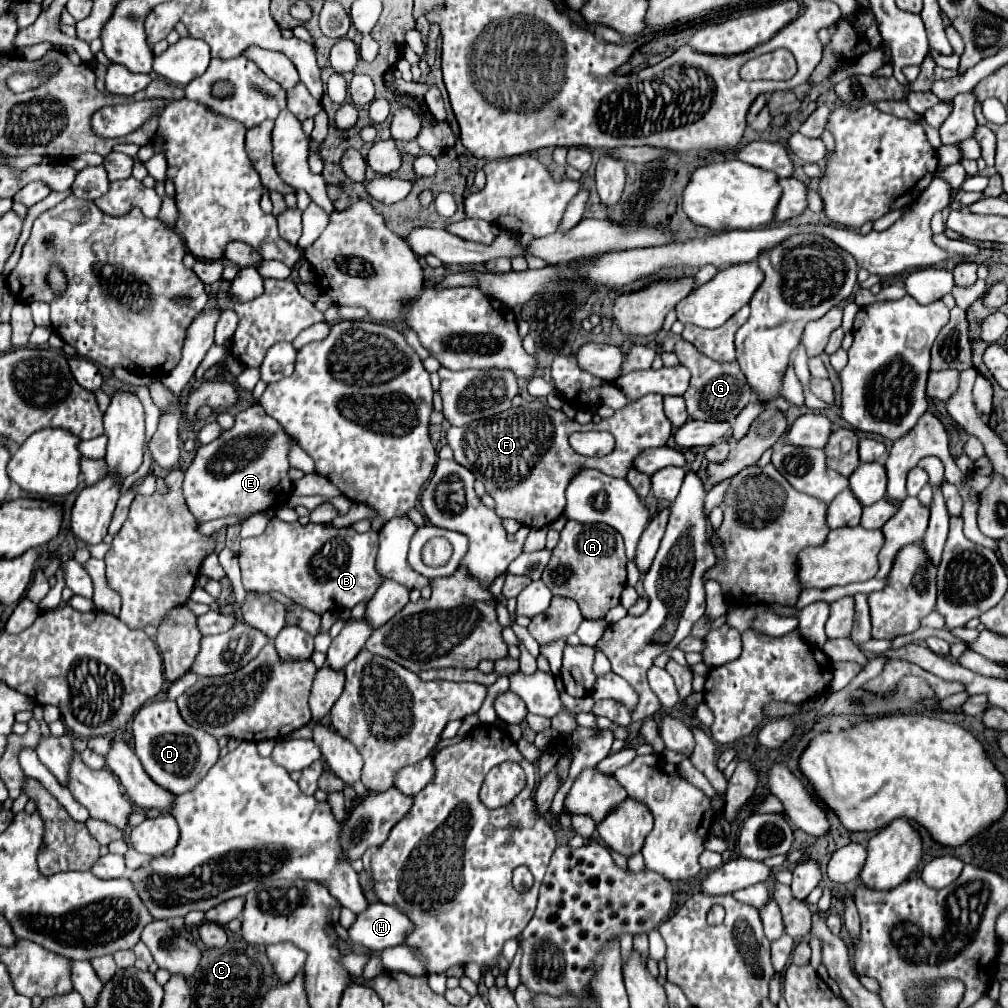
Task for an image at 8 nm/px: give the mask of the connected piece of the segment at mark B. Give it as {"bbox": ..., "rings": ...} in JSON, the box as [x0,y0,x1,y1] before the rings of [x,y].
{"bbox":[238,518,380,612],"rings":[[[274,518],[266,532],[256,536],[256,538],[246,538],[240,544],[238,560],[240,560],[240,570],[242,570],[242,580],[244,588],[260,590],[260,592],[270,592],[276,590],[288,598],[292,598],[296,604],[316,612],[338,612],[344,608],[354,608],[362,600],[370,600],[372,594],[380,588],[380,574],[376,572],[374,560],[378,552],[378,532],[370,530],[366,534],[358,534],[352,528],[334,528],[330,524],[306,524],[302,526],[300,522],[282,522]]]}

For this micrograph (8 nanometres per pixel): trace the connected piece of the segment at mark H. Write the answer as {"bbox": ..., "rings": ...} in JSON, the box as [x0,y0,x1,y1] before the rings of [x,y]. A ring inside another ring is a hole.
{"bbox":[348,902,414,950],"rings":[[[376,902],[370,904],[364,914],[358,914],[356,922],[348,930],[350,940],[368,946],[370,950],[386,950],[404,944],[406,936],[414,930],[414,924],[398,908]]]}

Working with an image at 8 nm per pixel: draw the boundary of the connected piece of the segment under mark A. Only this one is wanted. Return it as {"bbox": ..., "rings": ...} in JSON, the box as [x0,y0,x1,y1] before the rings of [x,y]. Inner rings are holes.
{"bbox":[542,520,626,618],"rings":[[[568,520],[560,544],[552,550],[552,562],[548,562],[542,580],[554,596],[572,598],[580,606],[584,618],[604,618],[612,606],[620,604],[620,594],[626,586],[626,554],[622,536],[612,530],[612,526]]]}

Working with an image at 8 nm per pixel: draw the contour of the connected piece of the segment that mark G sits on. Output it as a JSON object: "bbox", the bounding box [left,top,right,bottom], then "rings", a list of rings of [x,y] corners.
{"bbox":[674,340,754,422],"rings":[[[678,340],[674,346],[674,352],[676,352],[678,360],[692,372],[690,386],[684,392],[686,410],[688,410],[690,418],[708,420],[708,422],[734,422],[734,418],[742,410],[740,402],[750,402],[754,396],[754,390],[750,388],[738,362],[714,362],[708,356],[704,356],[702,352],[698,352],[686,340]]]}

